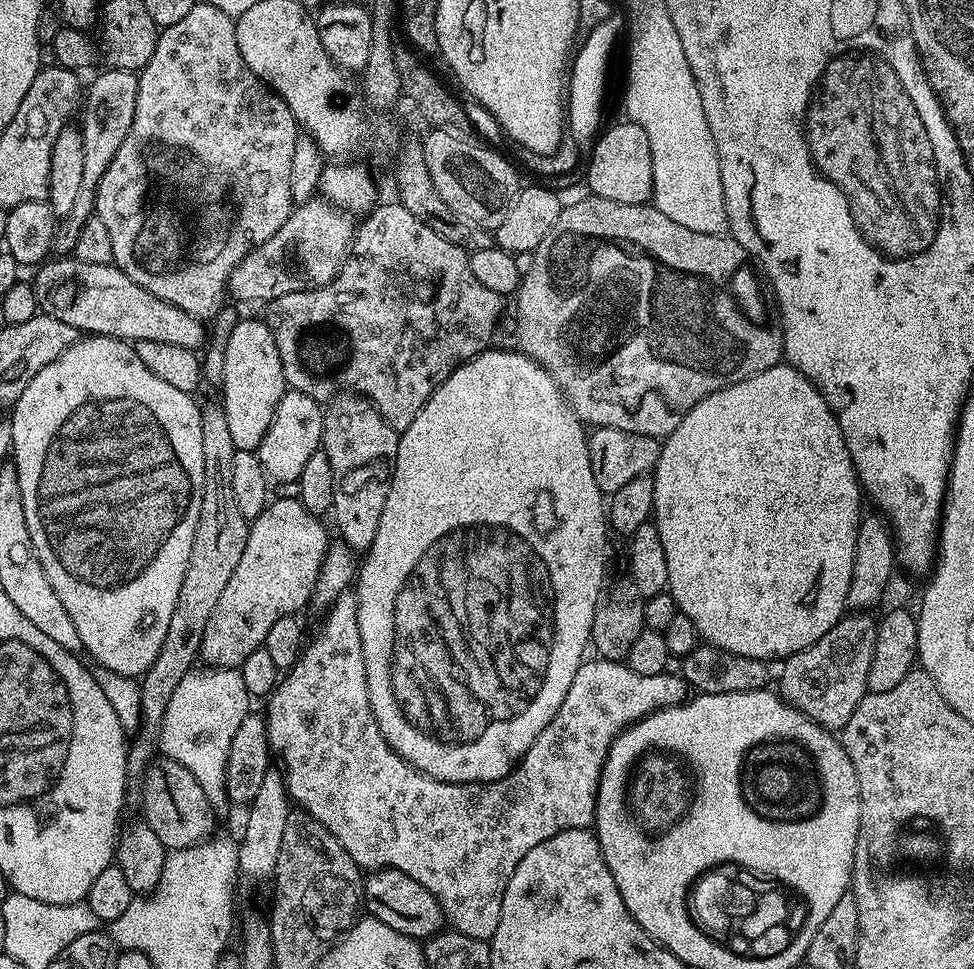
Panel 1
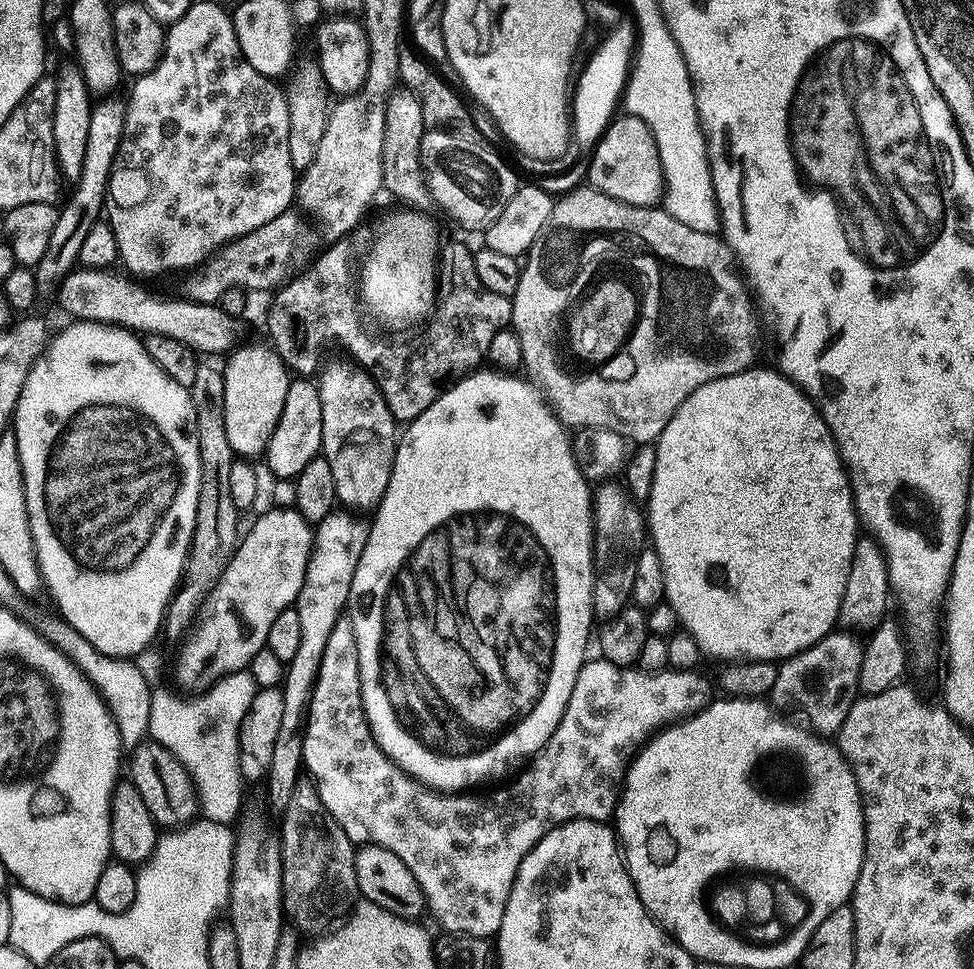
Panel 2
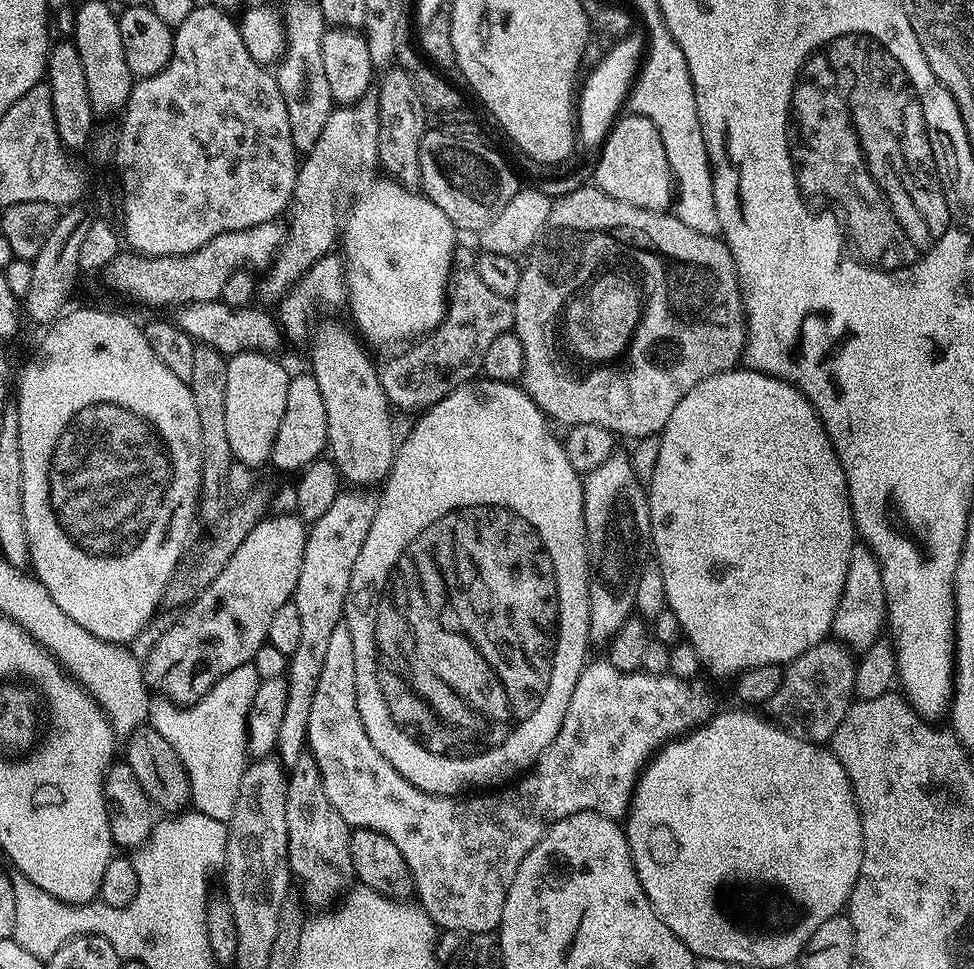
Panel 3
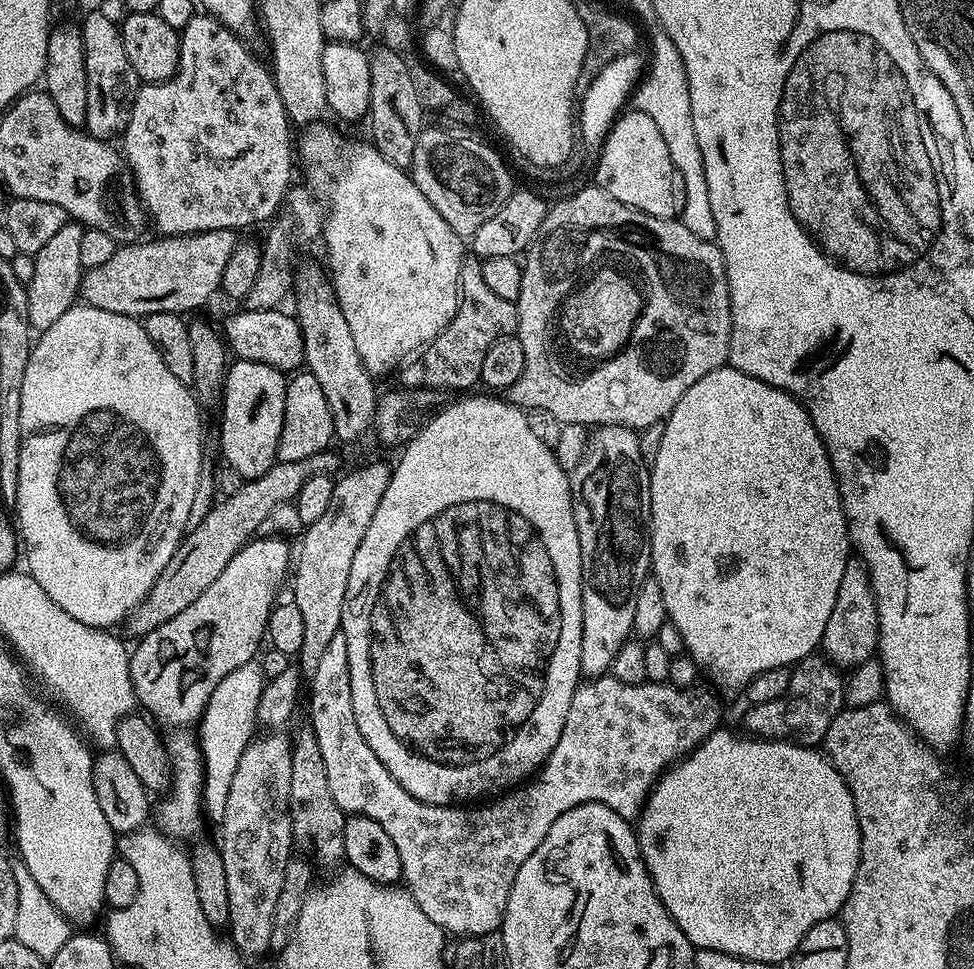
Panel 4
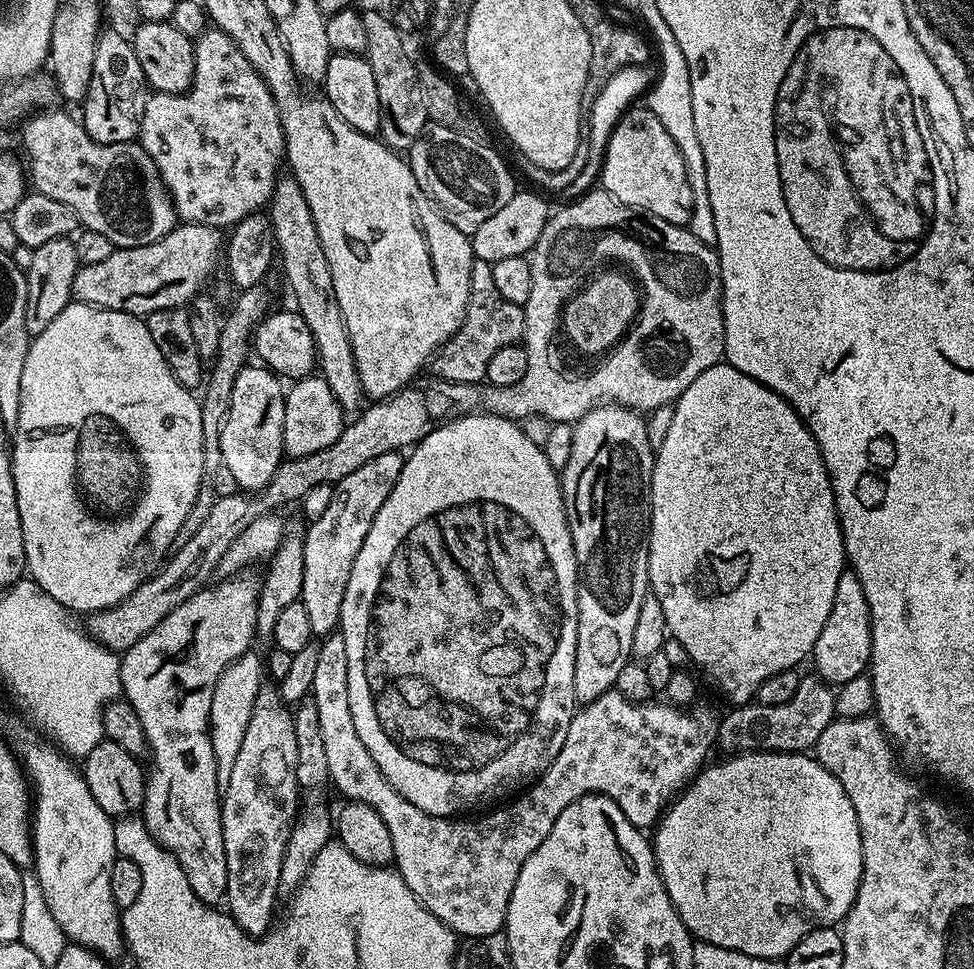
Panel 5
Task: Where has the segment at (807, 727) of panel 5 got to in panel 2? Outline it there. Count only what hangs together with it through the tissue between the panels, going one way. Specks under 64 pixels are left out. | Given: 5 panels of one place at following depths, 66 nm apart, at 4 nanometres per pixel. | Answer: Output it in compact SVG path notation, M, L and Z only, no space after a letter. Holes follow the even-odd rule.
M833 630L814 646L788 657L776 669L776 681L770 693L771 703L780 710L789 704L804 712L805 718L809 720L807 723L817 733L839 732L860 692L864 644L856 636L859 635L848 630Z

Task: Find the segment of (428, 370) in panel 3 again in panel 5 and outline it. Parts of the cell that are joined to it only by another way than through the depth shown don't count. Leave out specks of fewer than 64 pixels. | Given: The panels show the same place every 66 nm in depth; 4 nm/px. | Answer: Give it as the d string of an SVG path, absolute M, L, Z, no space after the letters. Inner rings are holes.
M473 259L470 270L470 298L464 321L459 330L433 355L430 361L431 375L446 382L481 383L486 377L486 366L490 366L490 358L494 358L495 352L502 350L502 346L521 343L523 334L523 307L498 294L491 264Z

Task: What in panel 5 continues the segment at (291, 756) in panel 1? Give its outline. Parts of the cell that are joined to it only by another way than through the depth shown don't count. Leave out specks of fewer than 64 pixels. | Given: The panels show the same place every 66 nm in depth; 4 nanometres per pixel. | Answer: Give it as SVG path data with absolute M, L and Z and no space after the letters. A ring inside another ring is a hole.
M325 636L319 643L310 699L318 706L318 722L322 726L322 738L326 745L326 766L331 787L336 787L344 795L345 801L366 802L374 806L378 814L382 814L382 822L386 822L386 830L390 830L390 838L394 842L396 871L422 902L422 906L460 938L485 936L503 929L510 906L510 894L514 894L514 882L518 882L518 870L522 870L526 858L530 858L530 854L542 846L542 838L550 834L554 822L558 822L558 814L562 814L570 802L583 796L605 796L618 802L618 810L626 814L635 828L655 829L664 809L691 784L697 772L705 767L709 759L707 756L717 747L722 716L710 705L697 702L687 708L677 708L667 702L636 703L613 690L577 707L570 722L570 730L566 730L566 742L562 742L562 750L558 750L558 758L554 758L548 769L519 795L509 799L503 806L493 807L489 816L472 820L476 818L426 814L426 810L418 810L414 802L406 802L406 798L402 798L402 794L398 794L398 790L386 782L382 770L378 770L374 758L370 758L370 750L362 746L358 730L354 730L354 714L350 714L348 697L346 642L343 636Z

